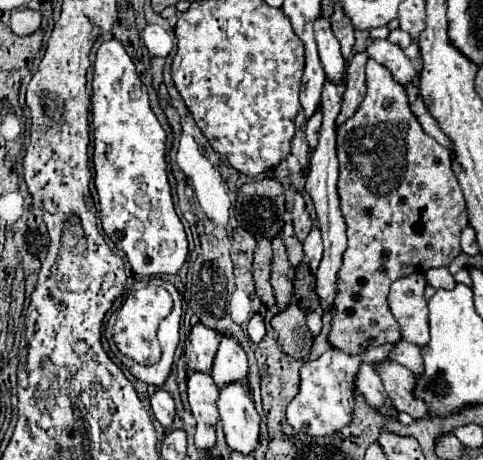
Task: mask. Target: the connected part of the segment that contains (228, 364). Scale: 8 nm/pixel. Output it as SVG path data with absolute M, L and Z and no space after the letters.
M223 334L211 370L215 384L221 388L229 382L239 382L241 378L247 376L247 370L249 370L247 354L243 352L241 344L237 342L237 338Z

